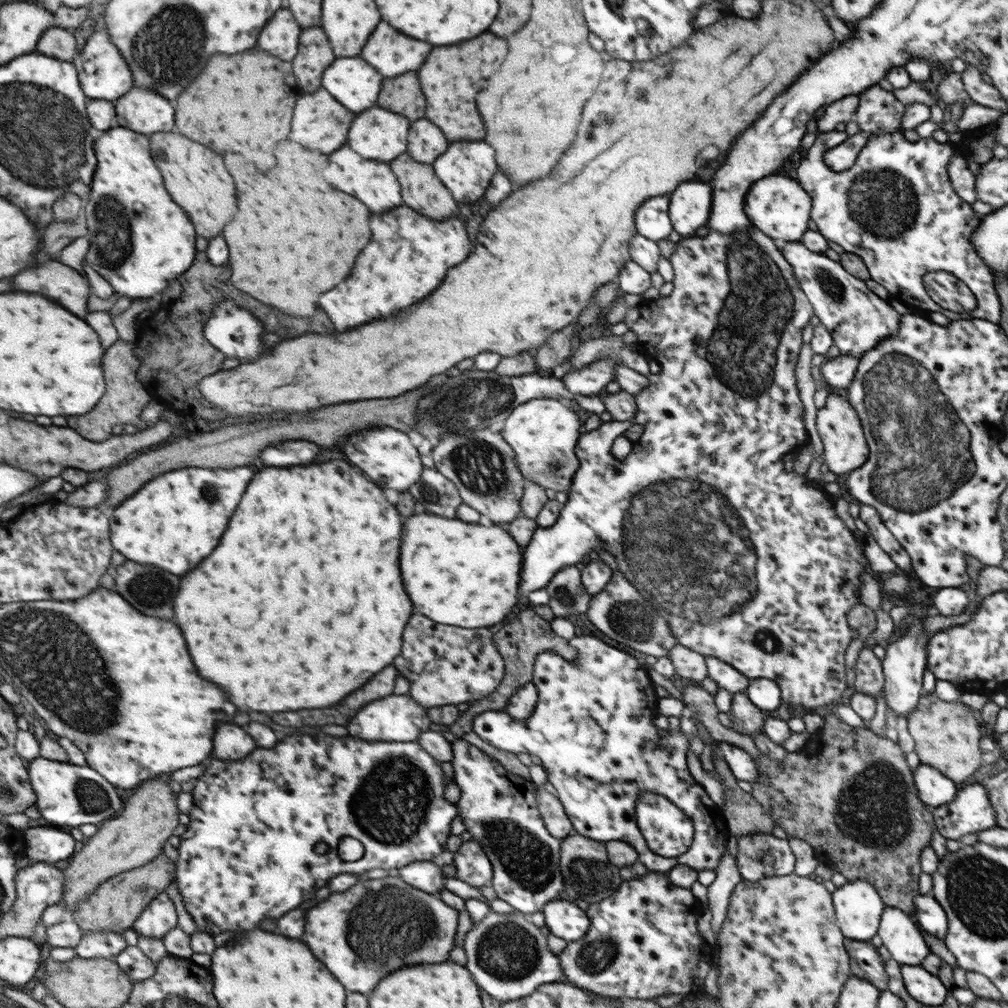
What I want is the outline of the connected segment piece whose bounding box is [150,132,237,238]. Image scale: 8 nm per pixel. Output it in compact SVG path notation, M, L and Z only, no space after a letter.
M159 132L150 138L155 160L159 158L159 168L163 168L163 176L167 180L167 190L187 212L191 212L191 220L195 220L195 228L205 238L215 238L223 232L225 224L237 212L237 188L235 180L225 166L225 158L211 148L189 140L183 134L175 132Z

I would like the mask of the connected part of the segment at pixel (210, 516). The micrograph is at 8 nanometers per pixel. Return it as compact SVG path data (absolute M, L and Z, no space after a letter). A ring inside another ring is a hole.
M245 465L237 468L185 468L167 472L163 476L157 476L151 480L143 490L139 490L133 498L123 502L111 516L111 538L119 552L123 552L127 558L137 560L141 564L155 564L161 568L167 568L169 572L175 572L177 576L187 574L189 570L197 568L221 542L221 536L225 534L229 520L233 512L237 510L253 474L260 466L249 468Z

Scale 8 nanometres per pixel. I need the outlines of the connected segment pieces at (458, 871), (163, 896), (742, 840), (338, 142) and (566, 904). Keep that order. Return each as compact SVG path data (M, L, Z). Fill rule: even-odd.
M474 840L463 841L459 849L453 853L455 879L478 889L491 882L493 865L489 857L483 853L482 845Z
M161 892L157 898L151 900L151 904L145 908L141 917L135 920L131 929L138 938L150 936L163 939L177 924L179 924L177 908L175 908L173 900L169 898L169 894Z
M753 833L736 839L735 865L740 878L757 881L773 876L791 875L795 858L787 846L787 838L775 838L772 834Z
M321 88L319 92L303 94L299 98L299 104L295 108L295 124L293 124L291 138L297 140L299 144L303 144L305 148L313 146L317 150L321 148L321 152L333 154L347 142L351 120L353 120L353 112L349 108L345 108L331 92Z
M549 900L541 912L548 931L568 943L583 938L590 927L590 918L573 901Z

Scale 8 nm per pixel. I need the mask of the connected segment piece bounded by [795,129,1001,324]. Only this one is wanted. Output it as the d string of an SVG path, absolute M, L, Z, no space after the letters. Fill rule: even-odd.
M835 129L819 133L819 140L805 150L795 165L797 180L815 196L815 212L811 220L817 224L817 232L835 242L845 252L857 255L866 266L870 279L883 286L889 296L911 296L915 305L924 310L939 312L950 321L981 319L998 324L1001 314L999 297L994 289L995 276L972 245L971 238L980 221L972 206L957 196L947 177L947 165L956 154L952 144L937 143L931 137L905 142L905 138L893 131L872 134L865 146L857 153L855 162L843 172L831 172L824 163L824 152L841 144L848 136ZM942 270L958 278L974 294L976 305L967 312L951 312L937 306L924 290L923 275Z

